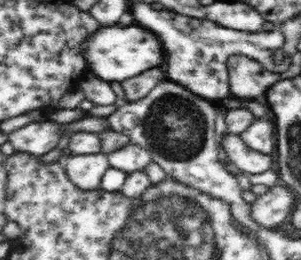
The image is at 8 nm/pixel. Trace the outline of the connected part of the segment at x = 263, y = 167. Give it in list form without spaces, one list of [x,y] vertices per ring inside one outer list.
[[[229,134],[223,138],[221,146],[234,163],[245,174],[262,174],[272,168],[272,158],[269,154],[259,153],[246,146],[240,135]]]

